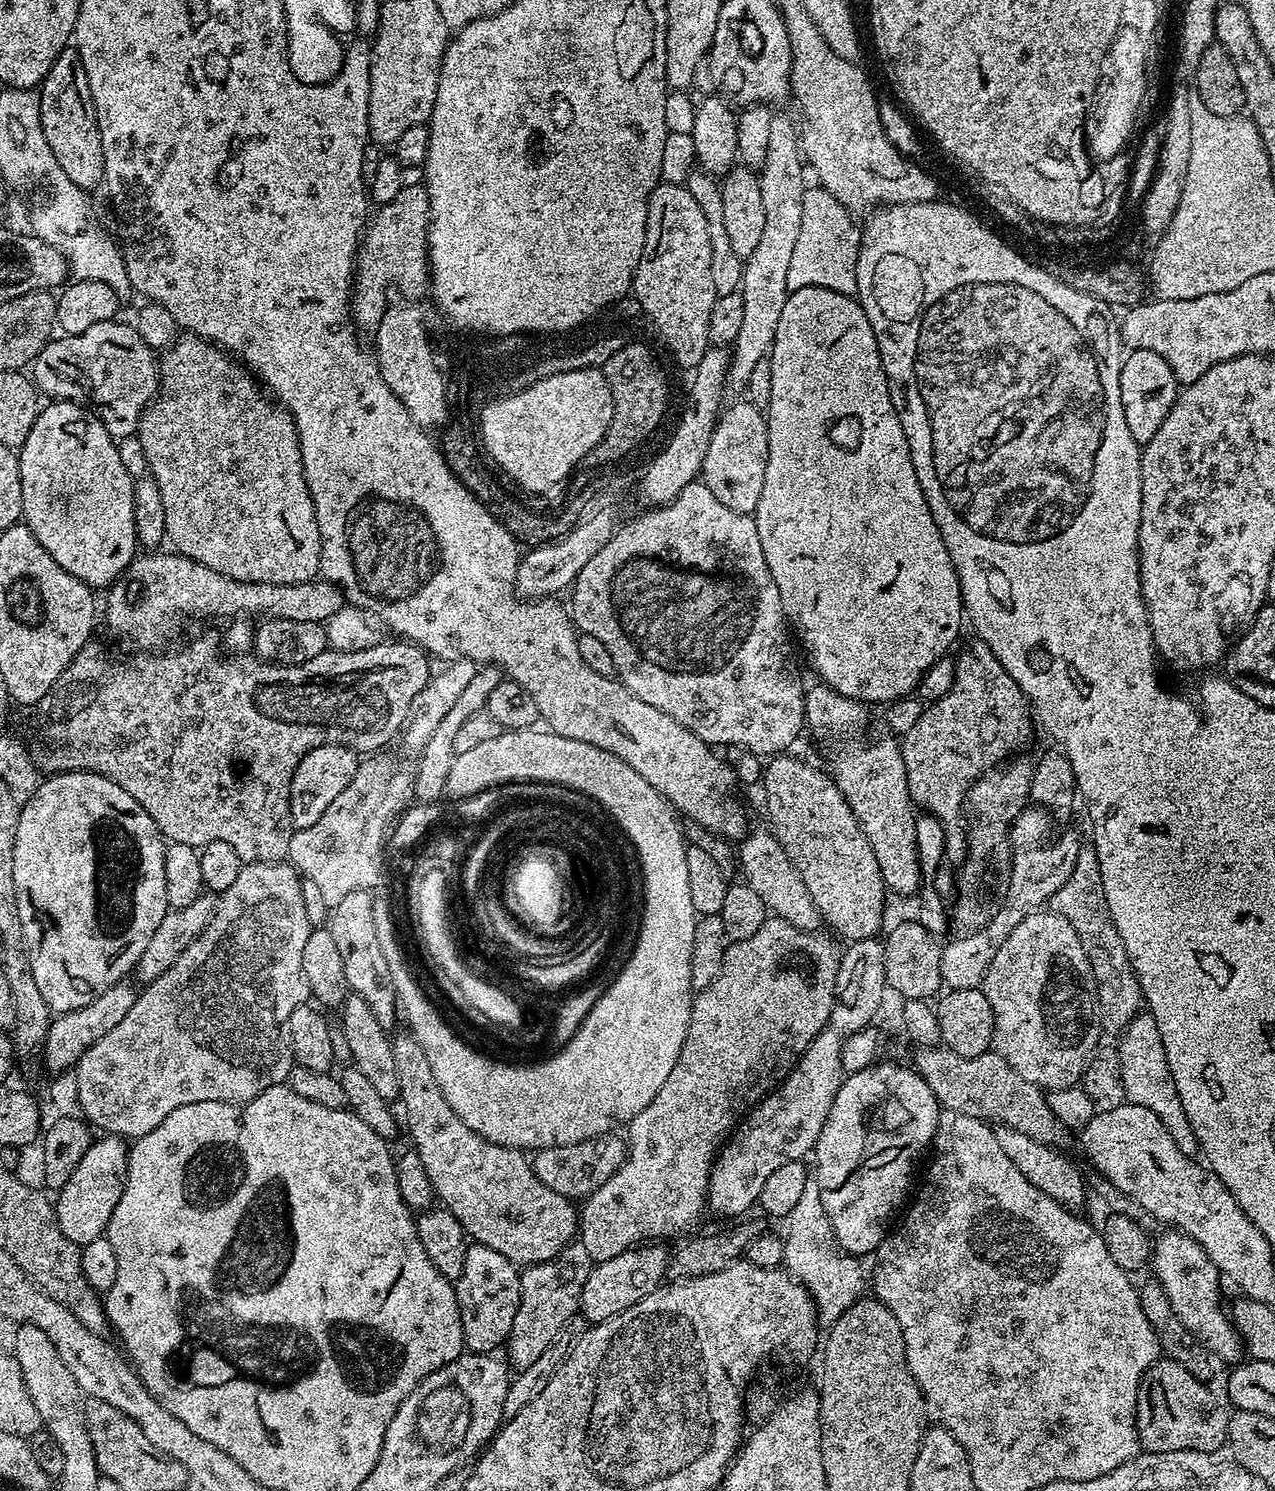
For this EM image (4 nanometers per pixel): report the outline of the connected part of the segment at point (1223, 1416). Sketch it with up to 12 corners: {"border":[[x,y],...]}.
{"border":[[1161,1358],[1144,1372],[1145,1452],[1219,1453],[1229,1413],[1205,1381]]}

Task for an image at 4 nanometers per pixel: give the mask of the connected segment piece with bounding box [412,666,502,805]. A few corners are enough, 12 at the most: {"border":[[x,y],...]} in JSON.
{"border":[[477,667],[474,678],[419,749],[412,794],[417,805],[445,795],[456,757],[454,737],[487,709],[502,673]]}

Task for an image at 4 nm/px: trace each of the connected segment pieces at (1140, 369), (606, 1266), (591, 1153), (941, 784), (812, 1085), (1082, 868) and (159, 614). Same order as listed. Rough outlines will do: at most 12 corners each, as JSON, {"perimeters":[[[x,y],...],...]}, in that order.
{"perimeters":[[[1154,350],[1121,359],[1130,438],[1148,444],[1174,406],[1176,375]],[[660,1242],[593,1264],[579,1315],[621,1316],[659,1288]],[[615,1131],[531,1157],[544,1186],[592,1196],[628,1159]],[[986,642],[899,741],[943,822],[1027,746],[1033,713]],[[854,940],[836,1004],[788,1077],[741,1119],[707,1211],[740,1218],[803,1161],[842,1086],[844,1040],[884,1004],[884,945]],[[1078,850],[1050,901],[1080,935],[1105,1033],[1141,1011],[1098,854]],[[175,550],[137,555],[102,620],[140,650],[183,620],[323,625],[346,604],[323,578],[242,582]]]}

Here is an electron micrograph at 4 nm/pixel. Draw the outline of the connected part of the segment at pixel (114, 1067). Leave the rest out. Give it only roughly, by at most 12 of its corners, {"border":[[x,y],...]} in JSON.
{"border":[[244,864],[77,1062],[121,1138],[287,1081],[300,873]]}

